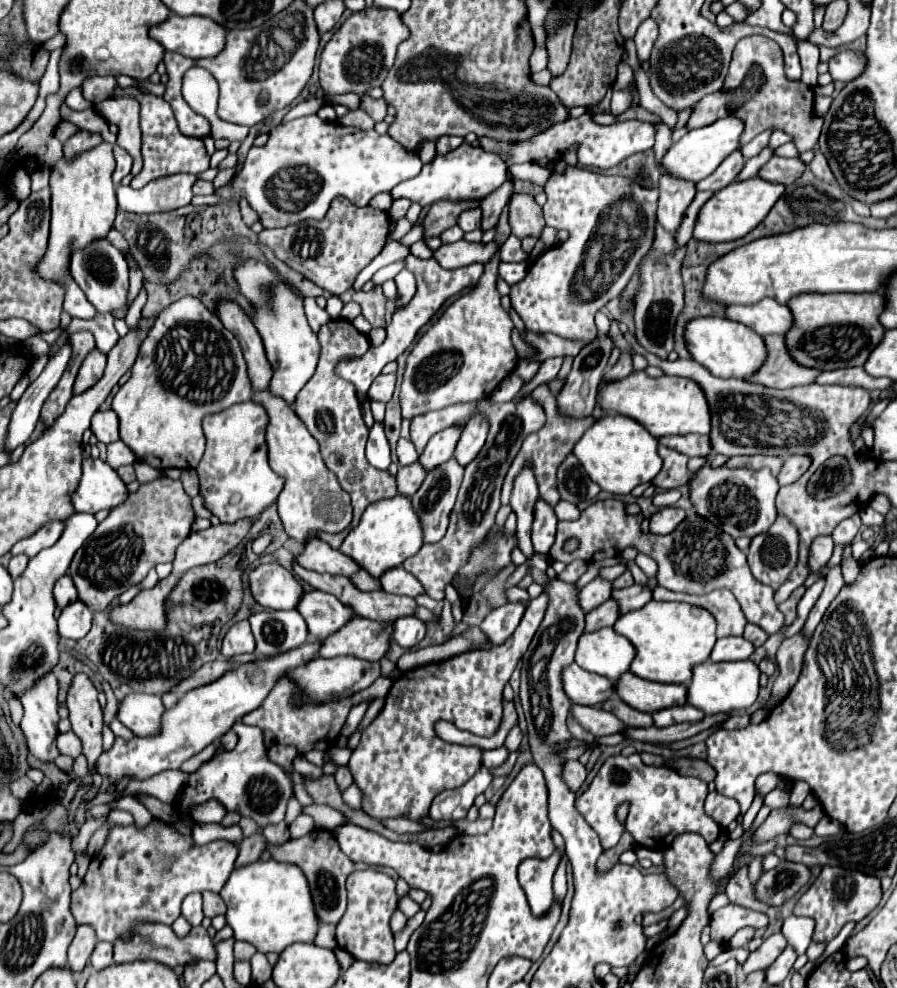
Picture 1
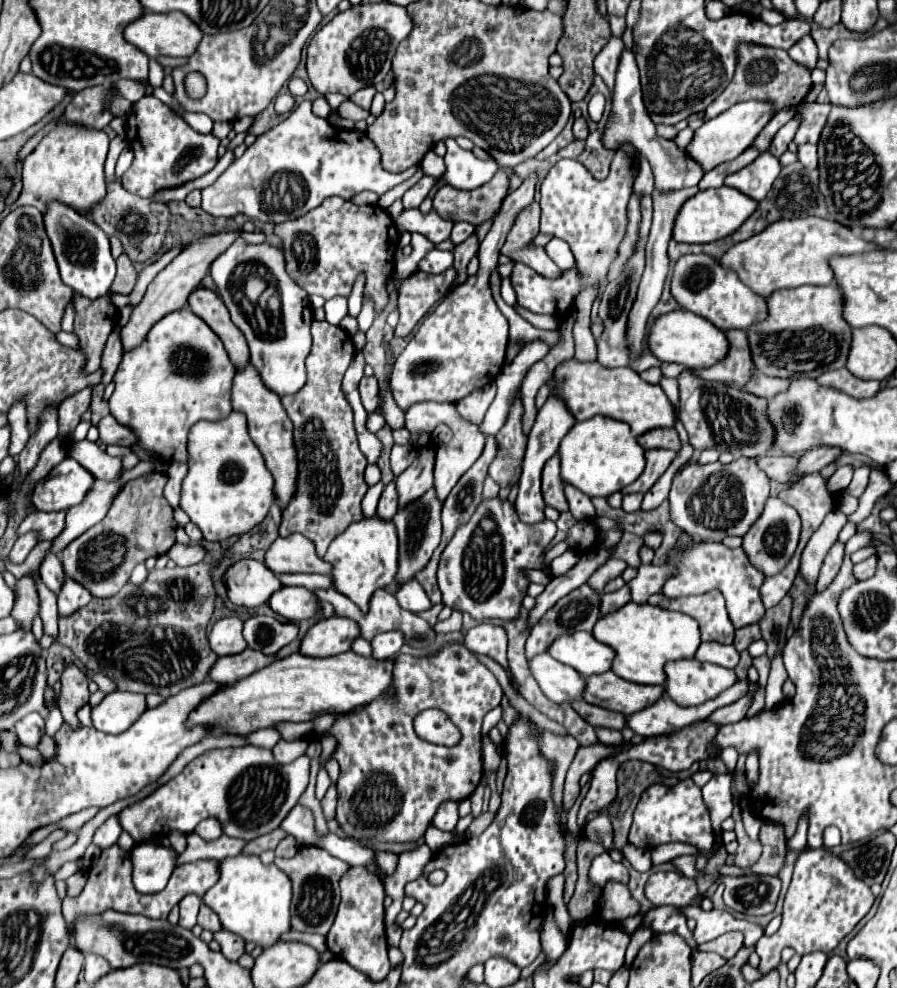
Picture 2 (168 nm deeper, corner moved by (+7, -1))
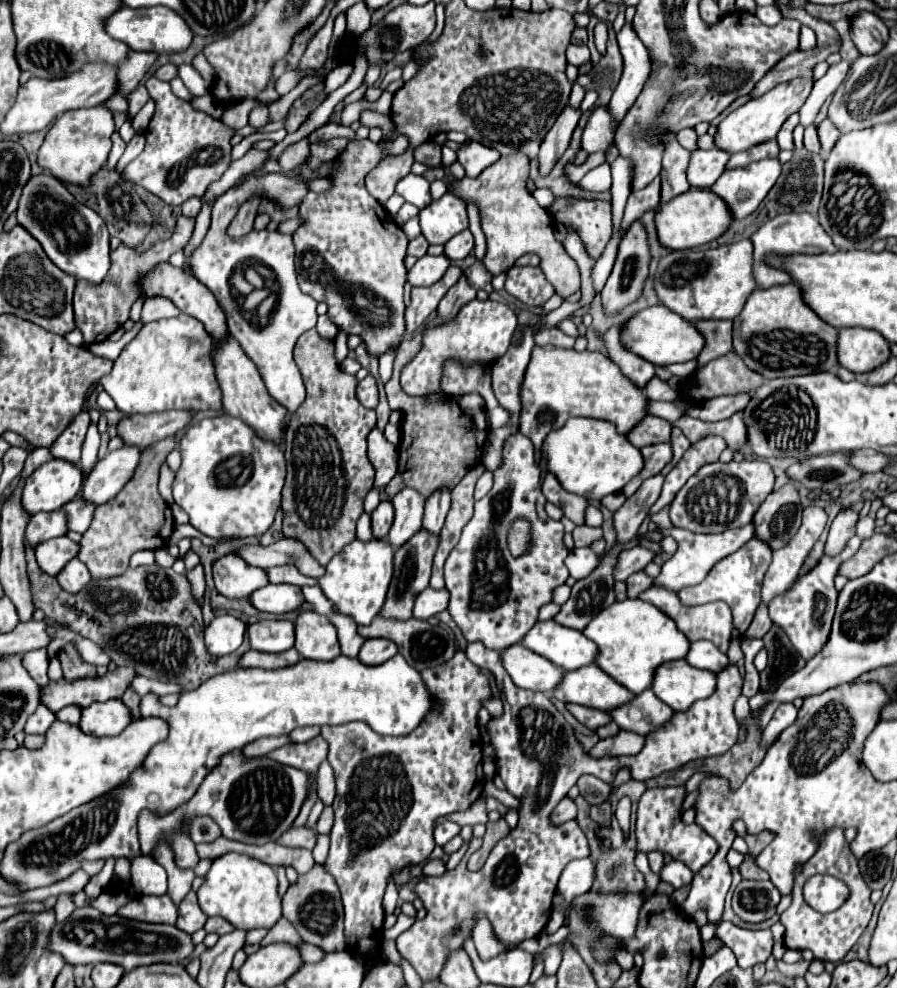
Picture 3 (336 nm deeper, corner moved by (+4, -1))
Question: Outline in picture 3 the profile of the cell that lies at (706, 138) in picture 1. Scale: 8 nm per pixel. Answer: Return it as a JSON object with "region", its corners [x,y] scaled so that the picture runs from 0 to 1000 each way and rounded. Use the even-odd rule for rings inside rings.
{"region":[[[883,80],[876,84],[865,86],[861,92],[856,92],[849,98],[836,100],[832,106],[823,108],[821,112],[816,112],[800,129],[800,137],[798,141],[798,149],[807,151],[812,155],[823,155],[823,153],[834,153],[836,149],[863,141],[865,135],[870,133],[872,124],[883,116],[890,114],[890,110],[896,106],[899,98],[903,96],[903,90],[907,86],[907,80]]]}

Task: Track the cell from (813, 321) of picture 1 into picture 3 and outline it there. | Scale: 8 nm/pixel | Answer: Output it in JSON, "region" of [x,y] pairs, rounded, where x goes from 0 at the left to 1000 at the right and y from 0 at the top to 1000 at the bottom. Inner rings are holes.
{"region":[[[887,286],[863,288],[856,293],[843,290],[827,317],[818,321],[816,327],[816,353],[827,361],[834,373],[847,378],[852,384],[928,376],[934,371],[934,335],[903,315],[894,305],[894,297]]]}

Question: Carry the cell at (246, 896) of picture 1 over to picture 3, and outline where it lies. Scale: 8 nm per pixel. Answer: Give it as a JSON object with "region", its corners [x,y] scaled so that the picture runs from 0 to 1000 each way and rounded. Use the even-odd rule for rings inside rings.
{"region":[[[252,863],[236,871],[227,894],[221,900],[221,914],[232,928],[250,928],[263,940],[272,942],[288,938],[301,940],[314,928],[314,912],[310,908],[310,890],[305,878],[265,863]]]}

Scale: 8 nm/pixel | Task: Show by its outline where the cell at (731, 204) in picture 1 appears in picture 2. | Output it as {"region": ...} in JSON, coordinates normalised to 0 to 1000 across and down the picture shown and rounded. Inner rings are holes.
{"region":[[[810,187],[802,191],[779,193],[775,199],[766,201],[764,207],[759,210],[755,224],[753,224],[753,232],[750,232],[750,242],[757,246],[784,248],[784,246],[795,246],[806,240],[813,240],[815,236],[819,236],[819,232],[824,232],[824,228],[828,228],[828,224],[833,224],[833,220],[837,220],[844,207],[846,207],[844,203],[837,203],[837,199]]]}

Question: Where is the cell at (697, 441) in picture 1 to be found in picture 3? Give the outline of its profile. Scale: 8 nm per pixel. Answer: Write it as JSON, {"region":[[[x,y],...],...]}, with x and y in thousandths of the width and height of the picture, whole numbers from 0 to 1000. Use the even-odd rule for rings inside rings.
{"region":[[[720,420],[720,426],[713,426],[698,442],[702,448],[707,448],[711,454],[729,448],[742,448],[747,446],[747,428],[736,422]]]}

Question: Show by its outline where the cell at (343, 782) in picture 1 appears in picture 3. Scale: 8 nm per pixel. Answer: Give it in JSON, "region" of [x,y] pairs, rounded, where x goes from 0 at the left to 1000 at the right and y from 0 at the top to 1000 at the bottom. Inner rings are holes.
{"region":[[[361,817],[357,829],[355,829],[355,835],[352,835],[352,841],[359,843],[359,845],[366,845],[368,839],[370,839],[370,831],[372,831],[372,823],[368,817]]]}

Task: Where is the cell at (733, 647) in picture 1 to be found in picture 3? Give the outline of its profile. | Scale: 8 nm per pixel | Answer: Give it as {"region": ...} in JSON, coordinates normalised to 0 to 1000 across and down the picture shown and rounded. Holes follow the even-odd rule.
{"region":[[[792,649],[769,651],[769,659],[763,667],[767,673],[771,673],[776,677],[787,677],[794,681],[800,681],[803,677],[807,677],[812,673],[812,665],[803,657],[798,657],[798,653]]]}

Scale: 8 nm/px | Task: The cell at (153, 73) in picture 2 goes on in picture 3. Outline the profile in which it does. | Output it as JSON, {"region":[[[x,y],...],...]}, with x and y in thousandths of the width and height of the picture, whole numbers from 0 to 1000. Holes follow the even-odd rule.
{"region":[[[194,80],[194,82],[190,82],[190,86],[192,86],[192,94],[194,96],[198,96],[201,100],[205,100],[205,102],[214,102],[216,100],[216,96],[205,88],[205,84],[203,84],[203,80]]]}

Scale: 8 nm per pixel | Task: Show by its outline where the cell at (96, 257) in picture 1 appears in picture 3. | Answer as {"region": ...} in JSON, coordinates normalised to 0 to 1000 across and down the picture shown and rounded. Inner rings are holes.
{"region":[[[45,175],[36,177],[25,191],[25,199],[18,212],[20,228],[33,234],[36,240],[47,248],[51,258],[69,274],[82,278],[85,282],[96,282],[100,286],[114,286],[123,272],[123,246],[120,232],[107,214],[82,203],[80,195],[65,185],[62,179]]]}

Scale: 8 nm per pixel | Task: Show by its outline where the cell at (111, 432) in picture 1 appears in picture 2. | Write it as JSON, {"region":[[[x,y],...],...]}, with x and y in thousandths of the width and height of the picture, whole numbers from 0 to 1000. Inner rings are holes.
{"region":[[[126,420],[115,422],[115,424],[108,428],[108,434],[110,434],[110,444],[113,444],[117,450],[139,450],[139,452],[146,452],[146,450],[151,450],[151,446],[153,446],[151,440],[148,440],[142,432],[133,430]]]}

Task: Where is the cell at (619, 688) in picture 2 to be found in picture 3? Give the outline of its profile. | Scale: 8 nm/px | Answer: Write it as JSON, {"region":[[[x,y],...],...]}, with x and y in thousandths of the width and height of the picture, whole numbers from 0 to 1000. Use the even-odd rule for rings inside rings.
{"region":[[[662,673],[629,681],[624,693],[620,693],[615,703],[627,712],[644,712],[669,720],[680,720],[707,705],[700,697],[689,693]]]}

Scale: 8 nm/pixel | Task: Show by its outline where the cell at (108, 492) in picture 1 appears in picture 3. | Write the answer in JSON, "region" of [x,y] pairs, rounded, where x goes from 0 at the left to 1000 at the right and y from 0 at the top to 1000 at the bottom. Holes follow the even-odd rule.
{"region":[[[69,465],[47,469],[25,493],[25,513],[38,521],[42,517],[62,517],[85,503],[91,493],[91,477]]]}

